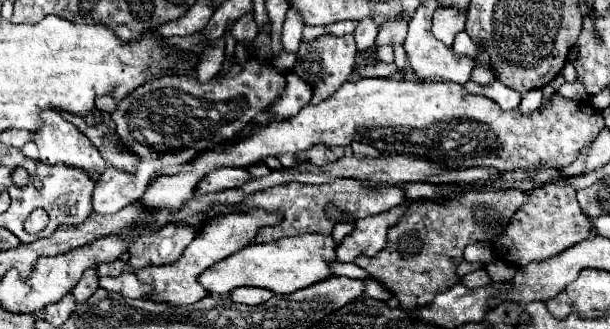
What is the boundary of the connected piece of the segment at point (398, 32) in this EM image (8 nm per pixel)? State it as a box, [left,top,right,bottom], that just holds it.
[374,20,408,48]

